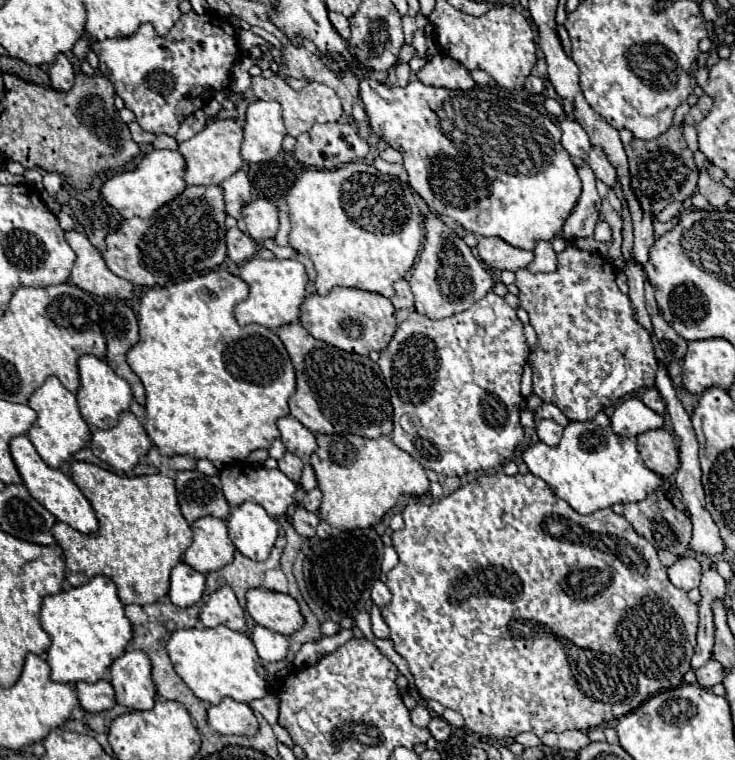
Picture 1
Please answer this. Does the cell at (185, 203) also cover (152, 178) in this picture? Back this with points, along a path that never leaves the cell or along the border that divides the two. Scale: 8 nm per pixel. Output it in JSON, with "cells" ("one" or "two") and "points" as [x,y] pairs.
{"cells":"two","points":[[124,220],[132,219],[133,217],[148,219],[151,215],[155,214],[157,209],[160,209],[165,203],[180,195],[186,186]]}

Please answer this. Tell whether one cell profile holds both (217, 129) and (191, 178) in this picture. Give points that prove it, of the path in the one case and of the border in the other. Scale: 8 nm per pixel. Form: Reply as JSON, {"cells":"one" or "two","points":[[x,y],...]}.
{"cells":"one","points":[[201,147]]}

